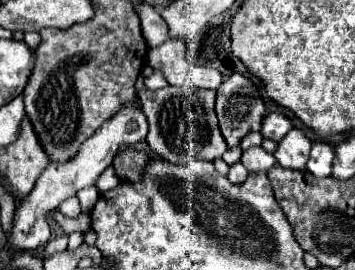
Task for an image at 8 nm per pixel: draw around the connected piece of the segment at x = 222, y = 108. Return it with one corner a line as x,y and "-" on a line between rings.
233,73
217,89
215,111
227,145
235,147
247,133
261,131
267,109
259,87
245,75

